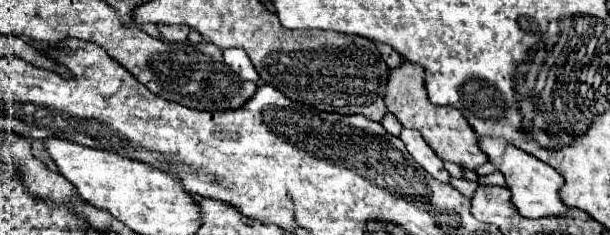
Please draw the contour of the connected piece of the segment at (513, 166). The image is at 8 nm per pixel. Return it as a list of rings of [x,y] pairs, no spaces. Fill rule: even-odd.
[[[481,137],[479,147],[487,155],[487,159],[497,167],[497,171],[503,173],[507,189],[511,191],[511,201],[521,217],[527,217],[527,219],[539,219],[539,217],[547,217],[547,215],[561,217],[567,211],[567,207],[559,199],[559,189],[563,185],[563,177],[555,169],[551,169],[551,165],[539,161],[533,155],[527,155],[525,151],[519,151],[515,145],[511,145],[509,141],[503,141],[503,139]]]

